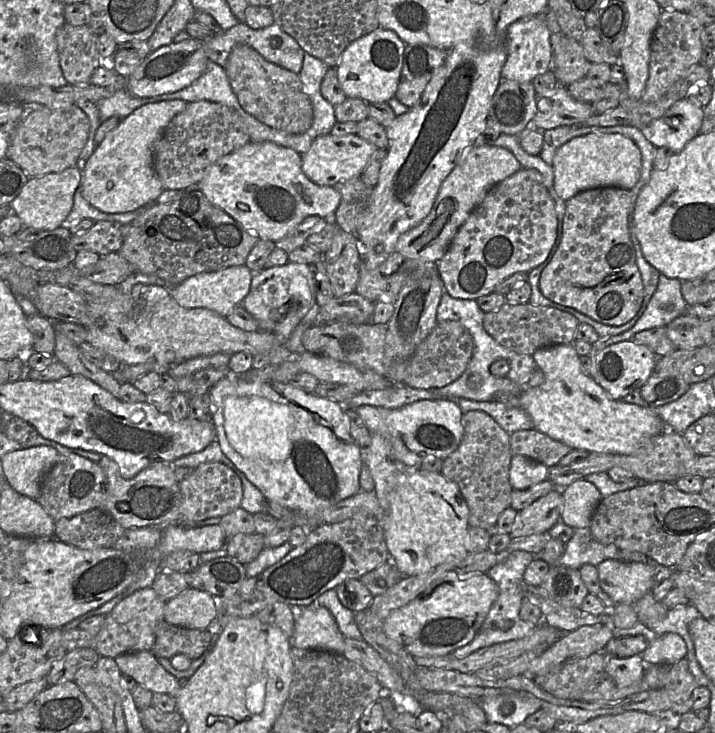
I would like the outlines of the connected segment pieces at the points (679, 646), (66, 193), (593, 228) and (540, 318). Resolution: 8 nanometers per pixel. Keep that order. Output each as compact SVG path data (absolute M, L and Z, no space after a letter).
M676 633L659 635L641 654L645 665L672 665L686 658L687 646Z
M75 165L62 172L31 177L11 202L14 213L26 228L54 230L62 225L73 207L74 194L81 185L82 172Z
M601 187L582 191L565 201L565 213L562 222L561 242L548 265L543 269L539 278L539 288L542 294L552 302L574 308L593 320L611 326L621 326L637 315L643 301L643 282L636 263L636 255L633 243L630 239L628 219L634 199L631 202L631 190L618 187Z
M505 303L498 310L485 313L485 331L503 347L532 356L540 348L573 344L579 321L571 314L551 307L534 306L530 303L510 305Z

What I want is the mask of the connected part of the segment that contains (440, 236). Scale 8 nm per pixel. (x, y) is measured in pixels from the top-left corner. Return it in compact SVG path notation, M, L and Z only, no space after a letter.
M484 143L470 147L462 161L443 181L429 214L417 226L399 237L395 251L408 258L437 264L447 252L459 228L489 190L521 168L519 161L508 149Z

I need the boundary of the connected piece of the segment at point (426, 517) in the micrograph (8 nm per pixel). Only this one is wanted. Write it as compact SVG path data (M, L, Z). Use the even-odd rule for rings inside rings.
M403 468L398 472L396 488L391 492L388 511L379 504L374 490L359 491L334 506L319 512L317 525L335 524L353 516L359 509L375 515L384 531L390 559L404 576L417 576L439 565L464 561L467 551L469 509L458 485L443 474Z

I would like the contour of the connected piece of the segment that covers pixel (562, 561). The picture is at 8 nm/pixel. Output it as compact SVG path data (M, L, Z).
M576 528L565 544L564 553L553 566L579 569L584 564L590 564L597 567L603 561L611 559L622 561L620 550L615 545L603 545L596 541L589 528Z

